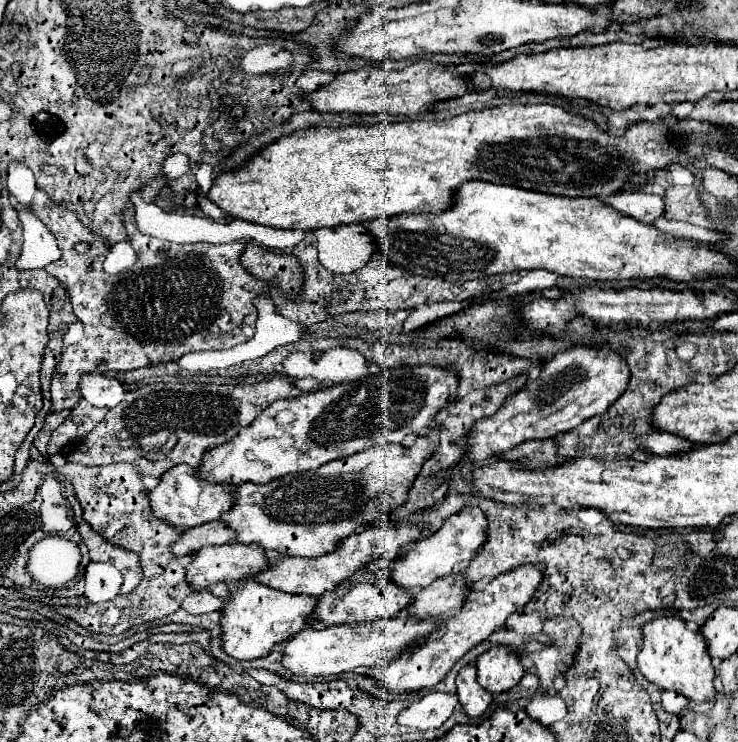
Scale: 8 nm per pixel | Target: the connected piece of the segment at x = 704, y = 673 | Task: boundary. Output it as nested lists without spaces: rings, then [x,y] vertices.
[[[660,617],[642,627],[644,641],[642,651],[638,653],[638,669],[640,673],[662,691],[674,691],[684,695],[694,703],[714,703],[716,687],[714,677],[716,671],[710,663],[710,655],[706,651],[704,637],[700,631],[690,631],[686,623],[678,617]]]

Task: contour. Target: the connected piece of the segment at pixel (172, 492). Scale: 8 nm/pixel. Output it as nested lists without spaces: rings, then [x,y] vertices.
[[[178,465],[168,469],[162,475],[160,483],[152,491],[148,491],[148,501],[156,519],[176,529],[190,529],[190,527],[198,527],[208,521],[220,519],[220,515],[228,511],[228,507],[232,505],[232,493],[234,493],[234,487],[204,481],[196,475],[196,469],[188,465]]]

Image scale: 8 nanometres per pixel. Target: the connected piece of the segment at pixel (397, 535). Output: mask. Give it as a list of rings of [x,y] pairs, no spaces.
[[[400,525],[400,527],[368,527],[360,533],[354,533],[342,541],[338,541],[332,553],[320,557],[274,557],[268,561],[268,571],[258,571],[250,575],[256,583],[268,585],[272,589],[296,595],[310,595],[320,597],[322,593],[330,591],[340,581],[348,579],[356,569],[364,567],[372,559],[396,559],[400,555],[400,547],[418,539],[420,529],[416,525]]]

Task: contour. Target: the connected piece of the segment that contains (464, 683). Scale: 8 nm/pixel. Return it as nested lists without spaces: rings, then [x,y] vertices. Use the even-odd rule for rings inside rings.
[[[474,665],[460,669],[460,673],[456,677],[456,689],[458,689],[458,701],[470,717],[480,717],[492,701],[492,693],[488,693],[478,683]],[[486,697],[488,697],[488,703],[486,703]]]

